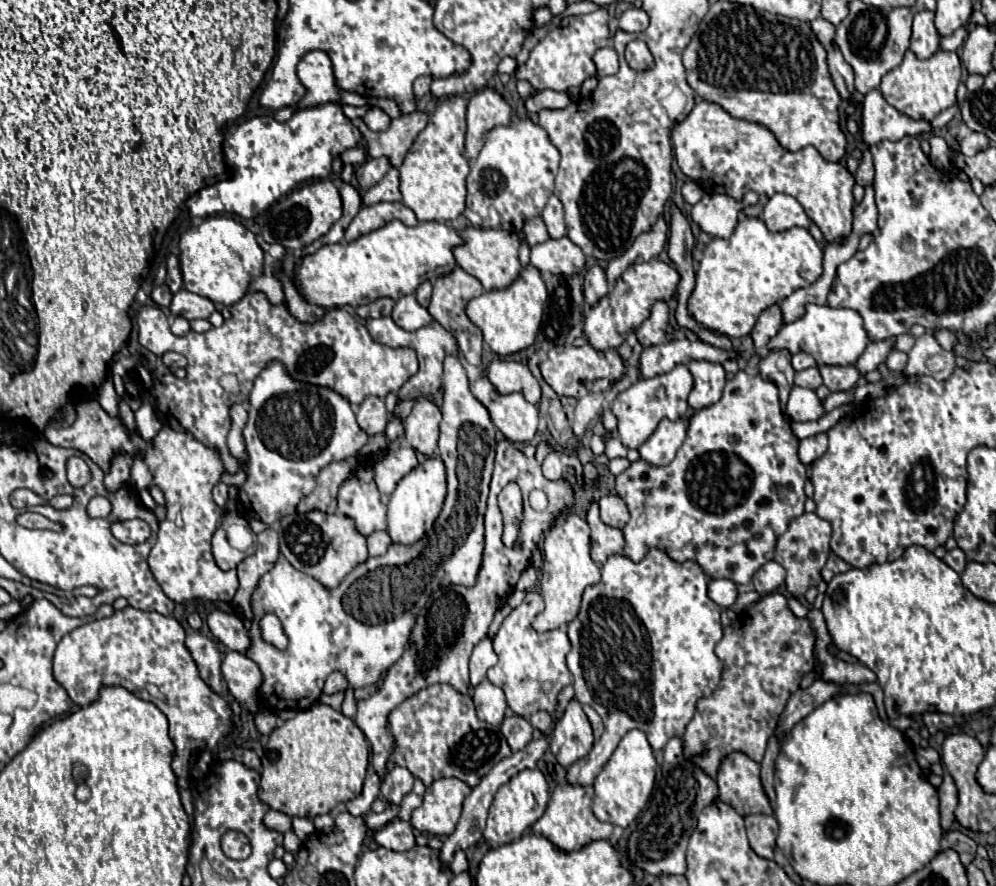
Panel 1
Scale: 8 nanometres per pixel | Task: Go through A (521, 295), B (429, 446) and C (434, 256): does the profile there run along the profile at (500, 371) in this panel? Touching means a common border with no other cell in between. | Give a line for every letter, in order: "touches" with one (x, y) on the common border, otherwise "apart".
A: touches (502, 357)
B: apart
C: apart

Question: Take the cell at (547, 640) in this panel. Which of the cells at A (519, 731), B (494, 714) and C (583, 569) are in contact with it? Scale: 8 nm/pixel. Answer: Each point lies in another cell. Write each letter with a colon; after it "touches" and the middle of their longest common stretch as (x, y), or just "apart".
A: touches (519, 715)
B: touches (501, 690)
C: touches (539, 613)

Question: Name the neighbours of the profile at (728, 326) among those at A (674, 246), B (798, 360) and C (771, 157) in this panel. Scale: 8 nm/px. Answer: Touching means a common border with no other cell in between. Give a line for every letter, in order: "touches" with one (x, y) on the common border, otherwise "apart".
A: touches (689, 297)
B: apart
C: touches (751, 216)

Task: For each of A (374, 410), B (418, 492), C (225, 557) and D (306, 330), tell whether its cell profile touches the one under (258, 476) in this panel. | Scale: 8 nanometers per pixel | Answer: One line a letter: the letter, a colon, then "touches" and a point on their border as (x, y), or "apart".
A: touches (358, 424)
B: apart
C: apart
D: touches (299, 382)

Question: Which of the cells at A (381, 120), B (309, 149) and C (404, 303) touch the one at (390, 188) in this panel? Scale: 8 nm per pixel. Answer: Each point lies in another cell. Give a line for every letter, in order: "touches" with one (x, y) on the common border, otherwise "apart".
A: apart
B: apart
C: apart

